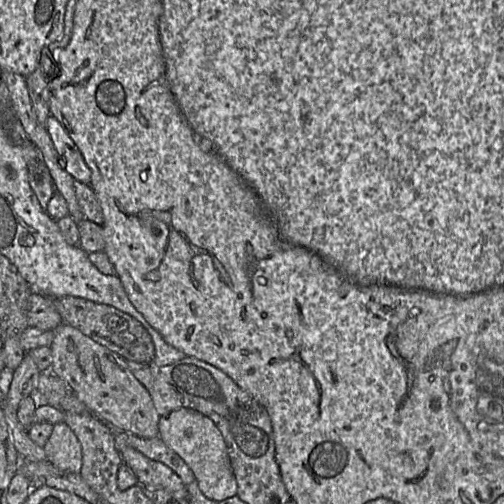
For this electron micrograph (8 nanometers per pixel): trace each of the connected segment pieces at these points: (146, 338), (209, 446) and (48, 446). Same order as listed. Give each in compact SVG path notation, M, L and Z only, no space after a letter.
M65 296L53 299L62 323L75 327L100 345L118 354L124 360L152 363L155 347L148 331L132 316L105 304L87 299Z
M178 408L160 416L158 437L189 466L203 495L219 502L237 493L227 446L215 423L207 416L190 408Z
M64 422L54 424L43 446L46 461L62 471L79 473L82 468L82 447L75 433Z

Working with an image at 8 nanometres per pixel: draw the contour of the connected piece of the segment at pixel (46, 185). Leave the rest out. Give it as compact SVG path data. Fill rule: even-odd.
M30 151L27 157L28 180L42 209L46 211L57 189L41 152Z

